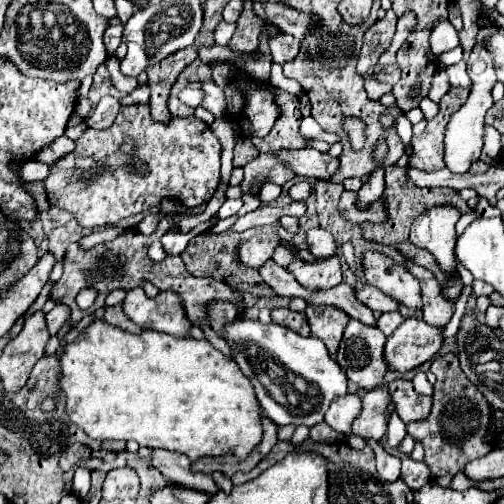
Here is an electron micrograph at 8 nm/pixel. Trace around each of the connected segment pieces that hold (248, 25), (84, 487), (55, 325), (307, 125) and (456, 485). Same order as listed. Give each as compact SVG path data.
M245 2L245 8L237 20L237 30L235 30L229 46L241 53L252 53L253 50L259 48L259 36L263 32L267 32L269 38L281 34L281 30L277 26L269 24L267 20L259 18L253 12L253 2Z
M75 468L75 476L73 476L73 494L77 498L83 498L85 492L89 492L89 486L91 486L91 470L89 468Z
M57 304L49 314L47 314L47 324L49 324L49 330L51 334L57 334L59 328L67 322L69 318L69 308L65 304Z
M305 116L305 118L303 118L303 122L301 122L301 134L303 134L305 138L311 138L310 147L323 150L323 152L327 152L327 148L329 148L325 142L329 142L331 145L341 140L336 134L327 134L311 116Z
M459 472L454 476L449 488L463 491L470 487L477 487L481 482L470 480L463 472Z

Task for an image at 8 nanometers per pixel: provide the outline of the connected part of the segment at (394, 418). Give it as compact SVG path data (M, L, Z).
M391 414L389 416L389 430L387 430L387 436L389 436L389 446L397 446L403 438L405 438L405 424L399 420L397 414Z

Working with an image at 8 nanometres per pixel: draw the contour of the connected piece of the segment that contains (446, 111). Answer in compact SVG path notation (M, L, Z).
M443 98L441 110L439 114L427 122L427 128L421 136L413 136L413 156L411 156L411 166L425 170L425 172L433 172L433 170L441 170L441 162L443 158L443 138L445 138L445 128L447 122L453 114L455 108L461 106L461 102L465 102L467 98L459 98L459 104L453 102L457 98Z

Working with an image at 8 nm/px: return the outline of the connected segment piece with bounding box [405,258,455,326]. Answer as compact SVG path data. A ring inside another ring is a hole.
M405 258L405 266L421 284L421 296L423 296L423 310L421 310L423 314L421 316L423 316L423 320L433 326L445 326L455 312L455 304L451 300L443 298L441 286L435 280L433 272L425 270L423 266L417 266L413 260L407 260L407 258Z

